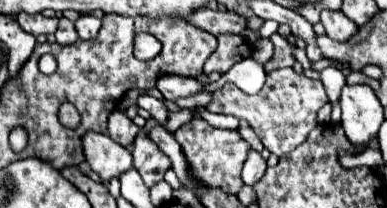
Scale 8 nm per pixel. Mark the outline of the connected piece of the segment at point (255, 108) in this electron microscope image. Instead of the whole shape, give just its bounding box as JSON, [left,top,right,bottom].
[206,69,328,157]

